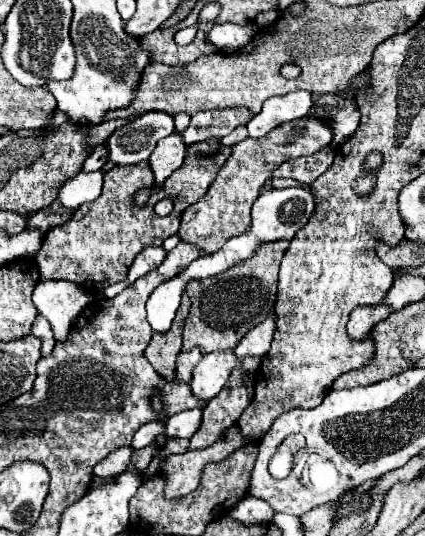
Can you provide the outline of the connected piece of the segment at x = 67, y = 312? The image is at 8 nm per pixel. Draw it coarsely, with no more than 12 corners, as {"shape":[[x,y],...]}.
{"shape":[[40,280],[38,312],[66,340],[92,294],[64,280]]}

